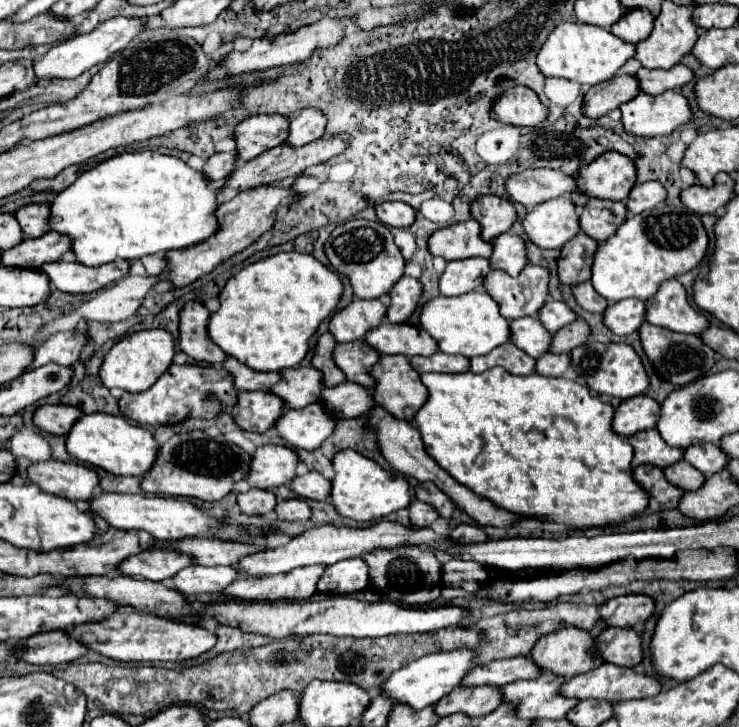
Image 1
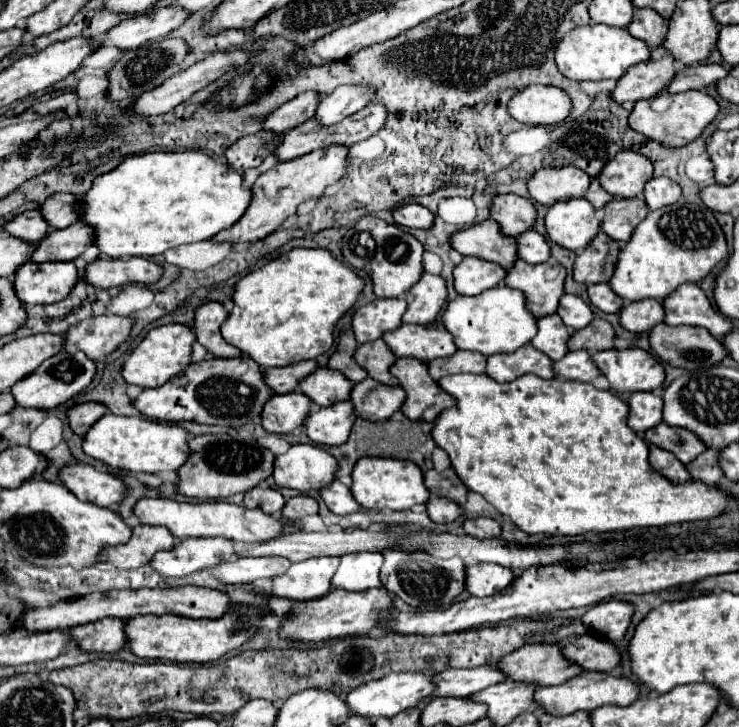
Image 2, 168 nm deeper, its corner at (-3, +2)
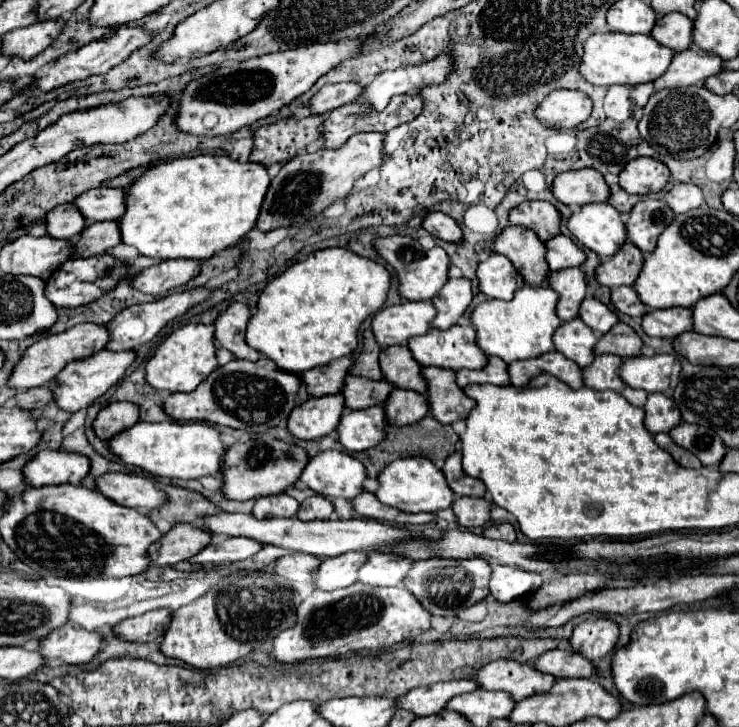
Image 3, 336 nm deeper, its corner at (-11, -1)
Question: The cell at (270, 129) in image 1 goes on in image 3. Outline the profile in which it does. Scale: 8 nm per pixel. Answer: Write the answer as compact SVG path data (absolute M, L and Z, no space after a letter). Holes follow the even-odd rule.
M327 84L323 86L307 104L307 108L311 110L311 114L319 114L319 116L327 116L331 110L353 102L359 96L361 86L359 84Z

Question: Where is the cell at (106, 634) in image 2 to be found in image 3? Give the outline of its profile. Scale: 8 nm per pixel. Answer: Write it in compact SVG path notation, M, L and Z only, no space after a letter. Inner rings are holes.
M169 608L151 610L141 616L133 616L119 622L113 628L113 632L119 640L125 640L125 642L153 642L163 636L163 630L167 628L169 618L171 618Z

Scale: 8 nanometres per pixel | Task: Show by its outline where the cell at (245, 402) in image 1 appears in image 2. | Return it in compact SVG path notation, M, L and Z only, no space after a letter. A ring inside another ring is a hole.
M287 393L275 395L263 409L263 427L269 433L293 433L303 427L307 413L311 413L313 401L305 393Z

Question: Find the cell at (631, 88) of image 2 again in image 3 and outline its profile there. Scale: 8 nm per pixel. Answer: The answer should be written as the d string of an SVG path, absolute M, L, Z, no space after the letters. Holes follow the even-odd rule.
M683 50L675 52L667 72L653 82L655 90L671 90L671 88L685 88L693 84L701 84L705 78L715 76L723 70L723 60L707 54L703 50Z

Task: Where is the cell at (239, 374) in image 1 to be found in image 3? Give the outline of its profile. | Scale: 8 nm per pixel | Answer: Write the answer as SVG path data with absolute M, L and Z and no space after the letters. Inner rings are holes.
M337 358L329 362L327 366L311 368L301 374L301 380L307 386L307 392L311 396L325 396L325 394L337 394L343 386L343 378L347 376L349 366L353 364L351 358Z

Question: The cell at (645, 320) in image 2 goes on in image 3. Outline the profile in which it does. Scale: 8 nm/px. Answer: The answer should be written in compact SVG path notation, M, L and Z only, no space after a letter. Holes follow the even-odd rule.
M689 308L649 310L641 320L641 328L647 336L675 338L691 330L691 310Z

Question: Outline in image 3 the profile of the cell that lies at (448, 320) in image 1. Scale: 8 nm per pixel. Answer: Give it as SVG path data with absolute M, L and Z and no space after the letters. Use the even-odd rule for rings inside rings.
M523 286L509 302L485 300L471 314L471 324L477 332L477 346L483 350L483 354L499 356L507 364L549 352L553 348L551 336L561 324L555 314L555 304L557 294L547 286Z

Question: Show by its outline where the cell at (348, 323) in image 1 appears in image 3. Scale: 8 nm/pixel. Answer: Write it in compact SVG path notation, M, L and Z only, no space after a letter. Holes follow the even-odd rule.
M405 302L379 310L371 320L371 330L377 344L385 348L405 344L409 338L425 334L431 318L435 318L431 302Z

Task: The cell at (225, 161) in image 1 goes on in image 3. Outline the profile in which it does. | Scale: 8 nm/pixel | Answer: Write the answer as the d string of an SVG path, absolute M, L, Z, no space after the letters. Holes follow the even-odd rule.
M307 116L301 120L279 120L269 126L261 126L253 138L253 150L249 162L271 166L277 162L291 160L297 150L305 148L319 138L319 126L323 116Z

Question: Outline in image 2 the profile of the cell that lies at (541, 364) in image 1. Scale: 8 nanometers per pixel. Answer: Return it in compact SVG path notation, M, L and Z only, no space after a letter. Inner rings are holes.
M571 351L563 359L555 361L553 369L561 379L583 381L583 383L591 383L595 377L601 375L589 351Z

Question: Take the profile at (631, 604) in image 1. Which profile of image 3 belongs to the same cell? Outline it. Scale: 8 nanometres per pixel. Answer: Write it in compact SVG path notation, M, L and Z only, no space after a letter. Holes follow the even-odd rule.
M601 616L595 620L585 620L579 626L575 626L571 646L589 660L597 662L615 648L617 640L619 640L619 624L609 620L607 616Z

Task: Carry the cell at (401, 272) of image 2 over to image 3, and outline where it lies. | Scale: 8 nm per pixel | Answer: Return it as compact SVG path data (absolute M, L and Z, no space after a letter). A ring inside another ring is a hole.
M393 234L393 236L377 236L373 240L373 248L395 270L399 280L399 294L403 300L429 300L447 282L449 256L441 246L425 250L415 238Z

